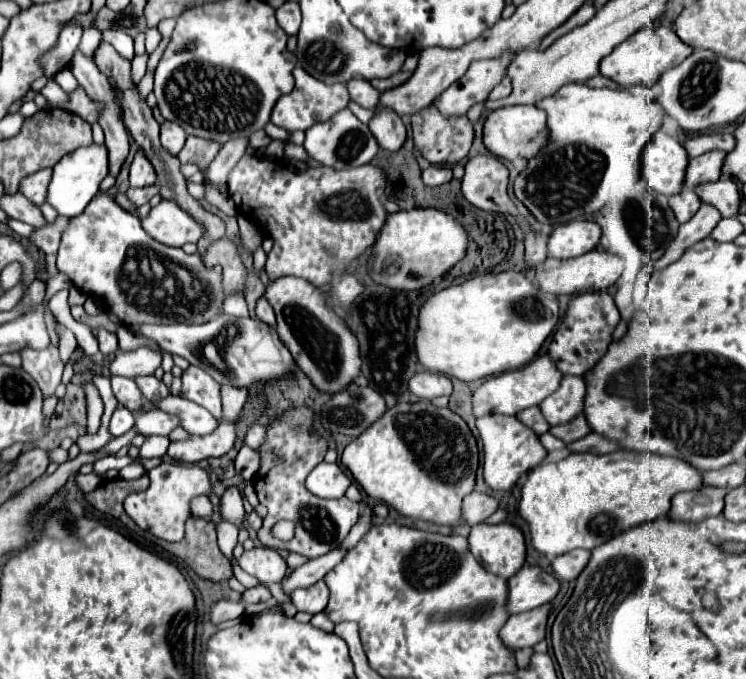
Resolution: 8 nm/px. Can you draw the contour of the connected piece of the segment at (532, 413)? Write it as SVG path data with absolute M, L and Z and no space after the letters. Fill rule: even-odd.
M537 405L521 411L517 417L519 417L521 423L525 423L527 427L531 427L537 435L543 435L543 433L549 431L549 427L551 427L551 425L545 421L545 417L541 415L541 409L539 409Z

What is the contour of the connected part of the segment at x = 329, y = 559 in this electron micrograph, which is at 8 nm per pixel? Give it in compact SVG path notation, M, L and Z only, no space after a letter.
M333 549L329 551L327 555L323 557L317 557L317 559L311 559L309 563L297 567L289 577L285 577L281 581L281 587L287 595L291 595L293 589L299 589L299 587L309 587L313 583L317 583L319 579L325 577L327 571L331 571L341 559L345 557L345 551L339 551L339 549Z

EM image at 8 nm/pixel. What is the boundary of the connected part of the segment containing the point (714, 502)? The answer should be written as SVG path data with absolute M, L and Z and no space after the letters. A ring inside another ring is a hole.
M705 485L701 491L687 491L677 493L673 497L673 505L667 513L673 521L687 521L687 523L699 523L707 517L715 517L723 511L723 497L725 489L715 489Z

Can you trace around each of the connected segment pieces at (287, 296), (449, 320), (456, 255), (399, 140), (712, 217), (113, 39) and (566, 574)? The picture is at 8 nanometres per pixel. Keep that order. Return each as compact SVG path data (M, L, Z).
M281 277L281 279L273 281L265 289L265 297L269 299L269 303L275 309L279 337L289 347L289 351L291 351L295 363L299 365L299 369L311 379L313 387L317 387L319 391L323 391L327 395L335 395L337 391L343 391L349 383L353 383L353 379L361 373L359 343L357 343L357 337L351 333L351 329L345 325L345 321L339 315L333 315L333 311L329 311L329 303L327 303L329 299L325 299L325 291L323 289L315 289L305 279Z
M505 271L505 273L485 273L473 279L467 279L459 285L451 285L439 293L433 293L421 305L421 323L417 329L417 361L425 371L445 373L459 381L479 381L483 377L499 375L511 369L527 365L551 335L553 327L559 321L559 305L555 299L539 291L533 281L523 273Z
M437 209L399 211L387 217L377 235L373 245L375 261L371 277L375 283L401 291L421 289L443 277L457 261L461 261L465 257L465 249L467 233L451 215Z
M377 107L377 115L369 121L369 129L385 151L397 151L405 143L405 123L395 111L389 111L389 107Z
M701 203L699 211L693 215L693 219L687 221L687 223L683 223L683 225L679 227L677 237L673 239L673 243L669 243L665 255L663 255L659 261L655 261L653 267L655 267L655 269L663 269L663 267L667 267L669 263L677 261L687 247L691 247L691 245L695 245L697 241L709 237L709 233L713 231L713 227L717 227L719 221L721 221L719 211L717 211L713 205L709 205L709 203Z
M107 29L102 33L102 39L108 41L125 59L133 59L133 39L119 29Z
M573 549L565 555L559 555L551 563L555 577L561 581L575 581L577 575L585 569L585 563L589 563L589 555L591 551L585 551L585 549Z

